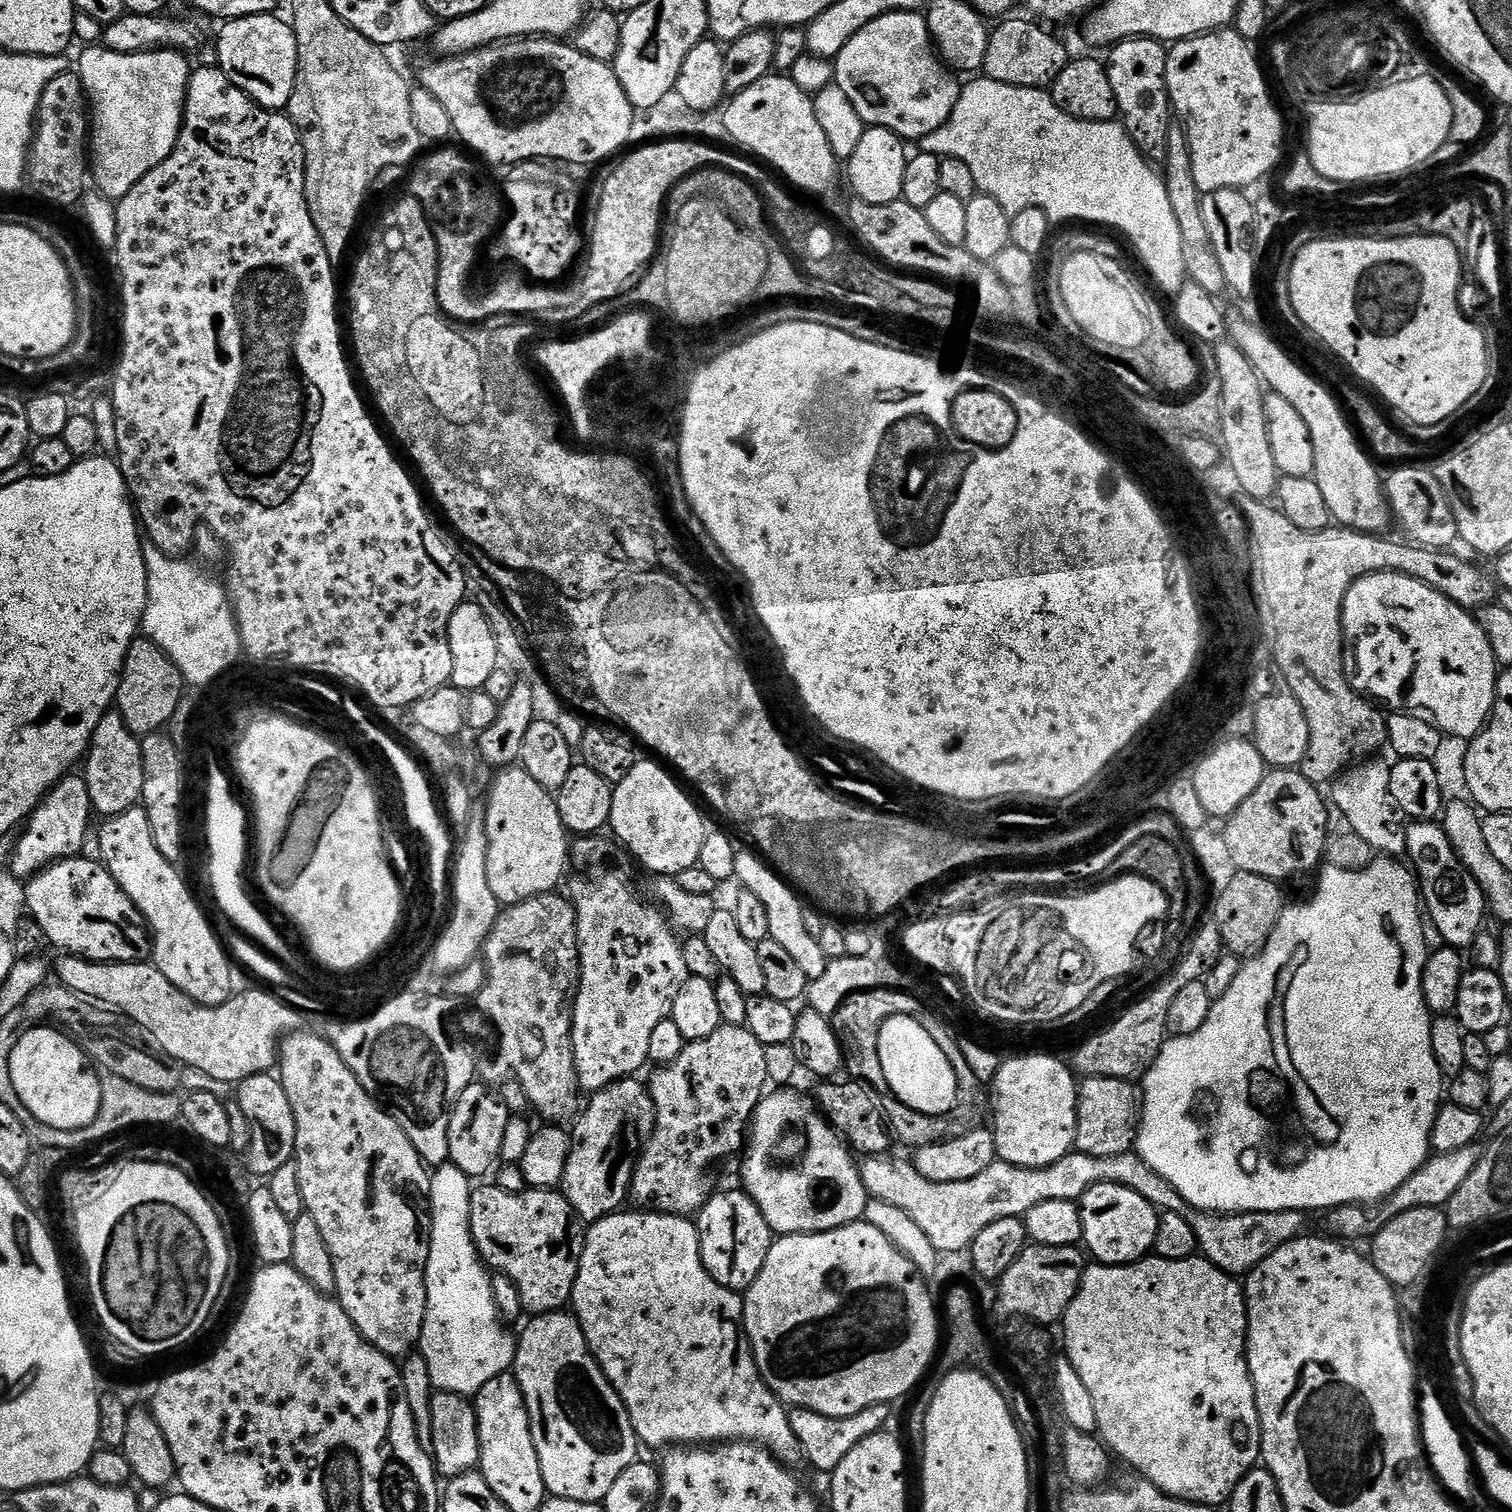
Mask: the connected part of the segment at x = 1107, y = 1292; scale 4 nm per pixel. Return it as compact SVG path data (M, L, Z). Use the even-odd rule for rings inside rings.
M1152 1254L1143 1260L1137 1260L1134 1264L1102 1264L1099 1262L1091 1265L1093 1268L1085 1267L1080 1277L1080 1285L1076 1290L1072 1300L1068 1303L1062 1317L1062 1325L1064 1324L1064 1348L1063 1351L1070 1358L1070 1362L1074 1366L1074 1370L1078 1370L1078 1378L1082 1378L1086 1390L1090 1390L1090 1402L1094 1402L1094 1414L1096 1422L1095 1431L1098 1433L1099 1439L1106 1445L1109 1453L1113 1457L1121 1456L1130 1467L1133 1473L1139 1474L1143 1479L1149 1480L1154 1486L1158 1486L1158 1490L1162 1490L1167 1496L1173 1496L1179 1500L1187 1500L1189 1504L1207 1504L1215 1506L1231 1497L1236 1483L1251 1468L1257 1467L1258 1461L1261 1459L1260 1454L1260 1419L1258 1418L1258 1410L1256 1409L1256 1395L1254 1394L1254 1386L1252 1385L1252 1375L1248 1373L1248 1358L1246 1355L1246 1341L1248 1338L1248 1308L1244 1305L1244 1289L1241 1281L1237 1277L1229 1276L1223 1272L1218 1266L1214 1266L1209 1260L1205 1260L1203 1256L1197 1254L1188 1256L1185 1260L1167 1260L1161 1256Z

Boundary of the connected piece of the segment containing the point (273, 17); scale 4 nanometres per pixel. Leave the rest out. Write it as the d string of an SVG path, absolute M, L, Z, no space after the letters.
M265 14L223 21L216 36L215 63L228 75L230 83L241 88L255 104L284 110L296 81L298 50L291 23L278 17L276 14Z

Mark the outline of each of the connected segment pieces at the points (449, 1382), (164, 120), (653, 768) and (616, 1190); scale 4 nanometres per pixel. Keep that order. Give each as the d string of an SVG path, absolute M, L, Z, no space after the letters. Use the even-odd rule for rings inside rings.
M445 1162L435 1169L436 1172L427 1181L428 1184L428 1208L432 1211L432 1225L426 1228L426 1255L422 1260L422 1279L424 1282L425 1306L424 1320L420 1323L420 1335L418 1337L418 1352L423 1356L424 1362L428 1367L428 1377L432 1383L433 1389L438 1392L453 1392L465 1398L475 1397L476 1391L495 1376L503 1376L513 1367L516 1357L517 1337L508 1333L504 1329L505 1321L501 1318L494 1305L492 1297L492 1279L489 1269L486 1267L480 1255L476 1253L476 1247L472 1242L472 1234L469 1230L468 1222L470 1220L470 1198L472 1197L473 1185L470 1183L469 1176L462 1170L458 1170L458 1166L454 1166L450 1162Z
M88 46L83 49L84 53L80 56L80 68L78 75L80 84L83 88L83 95L87 103L92 104L92 134L90 130L90 140L92 136L92 176L96 179L95 186L105 197L119 198L126 195L137 180L145 175L156 164L160 164L172 152L175 147L176 135L179 132L182 119L183 98L186 94L187 80L190 75L188 60L183 51L175 48L153 48L144 52L110 52L103 46Z
M637 759L622 779L615 781L612 789L612 805L608 824L612 832L649 868L660 876L676 877L687 868L694 868L700 862L700 850L706 835L704 820L696 809L696 804L676 785L677 777L663 763Z
M636 1078L616 1079L605 1088L587 1097L584 1113L570 1128L568 1157L558 1188L568 1200L577 1217L587 1222L610 1216L626 1200L626 1189L630 1184L630 1160L632 1143L636 1140L636 1127L644 1116L644 1107L649 1107L650 1096Z

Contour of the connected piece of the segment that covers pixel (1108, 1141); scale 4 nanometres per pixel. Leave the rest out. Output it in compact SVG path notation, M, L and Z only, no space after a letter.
M1090 1076L1081 1079L1076 1098L1075 1151L1098 1158L1131 1152L1138 1127L1138 1096L1132 1093L1133 1085L1118 1078Z

